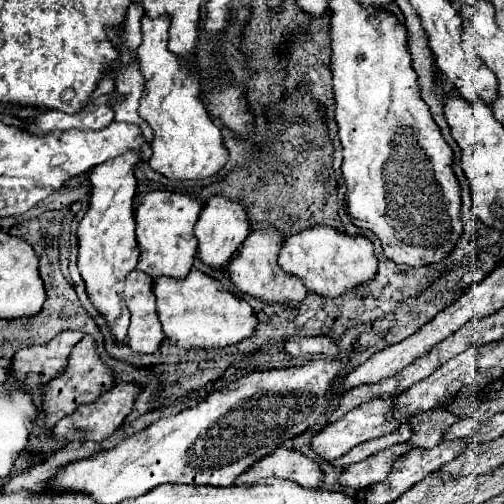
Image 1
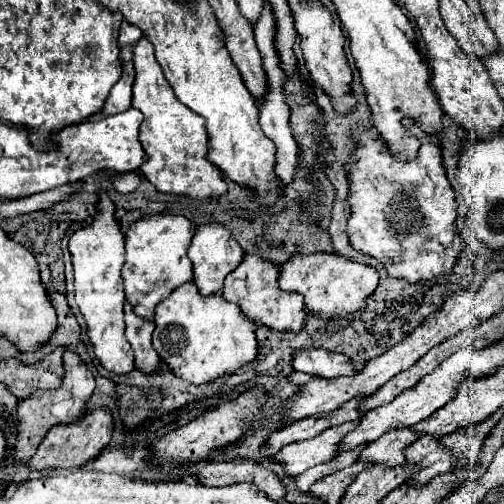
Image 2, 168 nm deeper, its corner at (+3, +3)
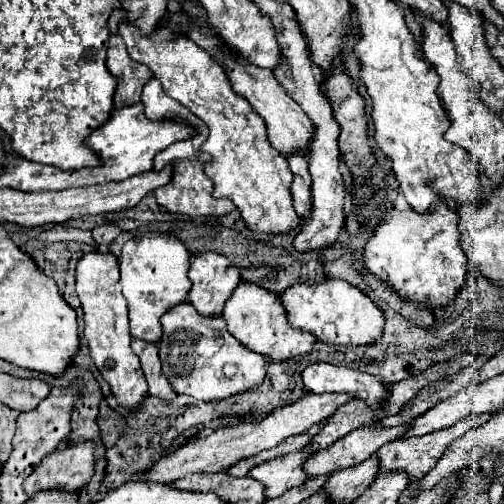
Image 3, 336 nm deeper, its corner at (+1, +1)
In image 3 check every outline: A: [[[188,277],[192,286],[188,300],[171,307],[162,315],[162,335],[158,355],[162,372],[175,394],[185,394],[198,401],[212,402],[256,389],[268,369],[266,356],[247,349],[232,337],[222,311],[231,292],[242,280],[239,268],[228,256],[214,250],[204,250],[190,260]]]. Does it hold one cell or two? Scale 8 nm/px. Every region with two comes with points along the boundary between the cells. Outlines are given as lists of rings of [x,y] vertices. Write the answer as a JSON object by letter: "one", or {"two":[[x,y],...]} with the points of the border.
{"A":{"two":[[187,301],[203,315],[221,315]]}}

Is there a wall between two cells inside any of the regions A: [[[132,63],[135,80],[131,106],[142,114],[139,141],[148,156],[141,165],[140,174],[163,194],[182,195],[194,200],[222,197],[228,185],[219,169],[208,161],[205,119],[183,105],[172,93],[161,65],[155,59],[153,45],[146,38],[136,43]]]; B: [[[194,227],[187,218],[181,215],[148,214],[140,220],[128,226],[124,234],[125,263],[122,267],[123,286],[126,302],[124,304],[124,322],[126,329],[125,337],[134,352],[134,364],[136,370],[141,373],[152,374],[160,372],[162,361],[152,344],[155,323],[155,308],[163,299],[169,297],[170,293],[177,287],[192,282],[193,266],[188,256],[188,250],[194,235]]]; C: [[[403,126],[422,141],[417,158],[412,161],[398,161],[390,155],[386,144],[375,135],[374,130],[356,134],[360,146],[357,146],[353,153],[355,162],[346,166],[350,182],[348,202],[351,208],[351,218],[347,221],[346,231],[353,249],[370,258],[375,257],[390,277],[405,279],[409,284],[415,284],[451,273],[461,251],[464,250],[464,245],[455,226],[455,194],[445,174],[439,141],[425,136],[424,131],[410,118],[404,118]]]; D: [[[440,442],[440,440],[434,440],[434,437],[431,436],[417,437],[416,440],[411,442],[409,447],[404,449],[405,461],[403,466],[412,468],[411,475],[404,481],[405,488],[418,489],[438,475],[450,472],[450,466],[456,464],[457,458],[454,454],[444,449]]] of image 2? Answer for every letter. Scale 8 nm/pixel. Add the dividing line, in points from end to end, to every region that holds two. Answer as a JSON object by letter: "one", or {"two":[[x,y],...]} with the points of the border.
{"A":"one","B":{"two":[[126,302],[138,316],[151,320]]},"C":"one","D":"one"}

